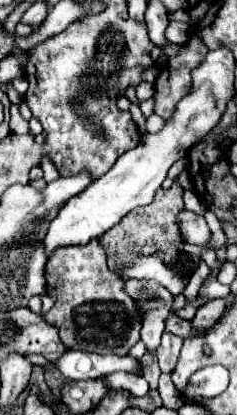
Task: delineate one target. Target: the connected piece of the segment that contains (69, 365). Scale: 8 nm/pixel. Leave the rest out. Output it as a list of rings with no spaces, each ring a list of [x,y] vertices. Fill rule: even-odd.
[[[67,350],[67,354],[61,354],[61,360],[57,360],[55,366],[59,366],[61,374],[71,380],[89,380],[89,378],[101,378],[117,370],[135,372],[139,362],[131,358],[129,354],[101,356],[101,354],[85,354],[85,352]]]

